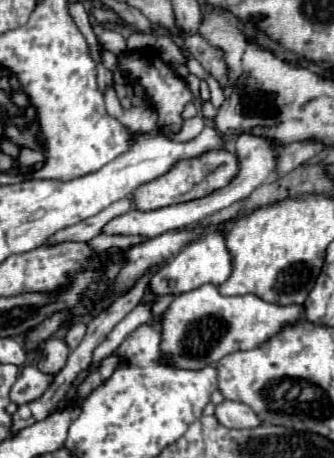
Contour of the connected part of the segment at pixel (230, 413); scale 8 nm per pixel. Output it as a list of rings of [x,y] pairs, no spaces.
[[[233,400],[221,402],[215,410],[215,416],[227,428],[243,430],[243,428],[261,426],[261,418],[257,418],[257,414],[253,414],[253,410],[249,410],[249,406],[241,404],[241,402],[233,402]]]

